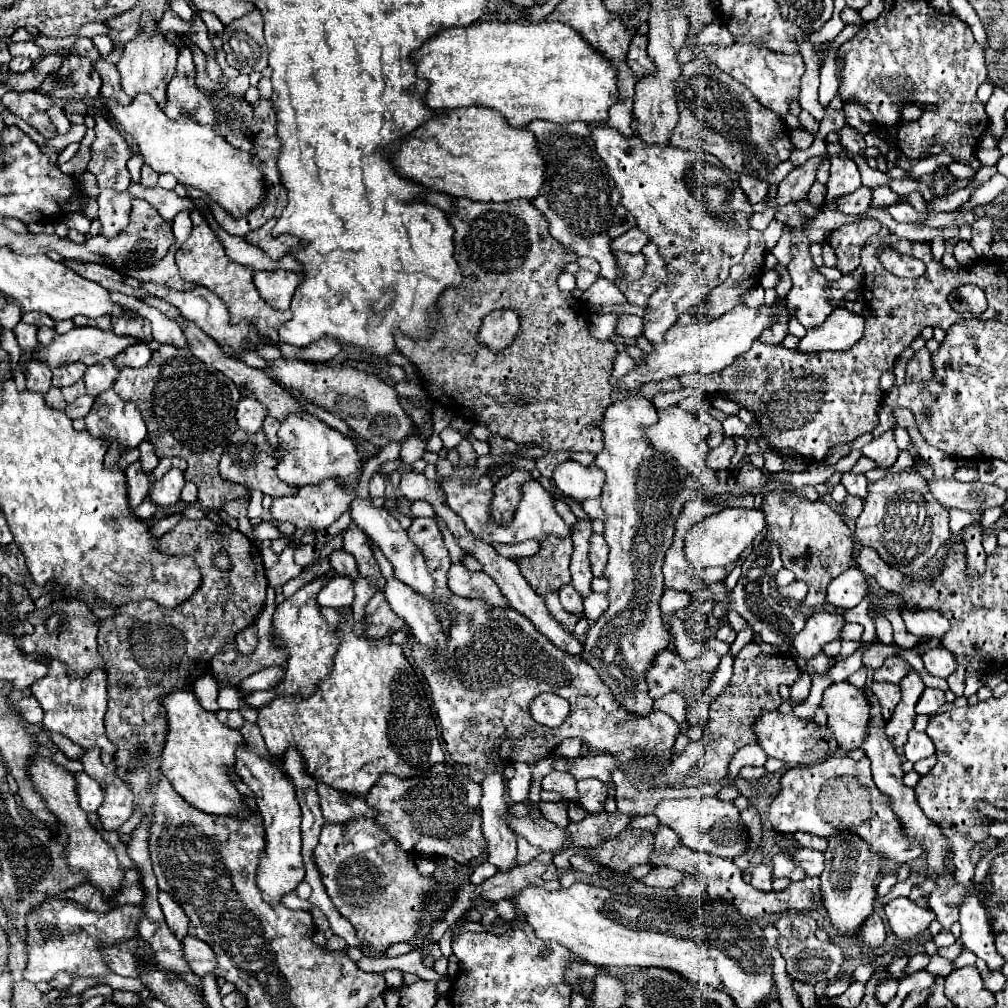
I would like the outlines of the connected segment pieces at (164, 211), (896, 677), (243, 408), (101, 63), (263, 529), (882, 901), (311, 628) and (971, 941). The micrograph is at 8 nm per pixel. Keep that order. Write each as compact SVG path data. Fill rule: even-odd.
M131 183L129 195L133 199L145 199L163 215L163 219L173 219L183 209L195 209L193 201L181 199L175 191L165 191L161 187L143 187L141 183Z
M887 657L885 663L875 669L873 677L875 681L889 681L889 683L899 683L907 673L911 671L911 665L899 657Z
M251 397L239 401L239 405L237 405L237 425L245 433L257 433L263 425L265 417L267 417L267 409L259 401L255 401Z
M103 57L99 61L93 63L95 71L101 75L103 79L103 87L101 87L101 95L99 99L115 99L119 105L129 105L129 97L125 95L125 91L121 89L121 79L119 73L115 69L115 65L107 63Z
M269 519L269 521L263 521L261 525L257 525L257 527L255 527L255 535L257 535L259 539L269 539L269 541L285 537L285 535L283 535L283 533L277 529L277 525L273 523L273 519Z
M913 873L907 881L895 883L895 885L891 887L891 891L889 891L885 897L879 897L879 899L877 899L877 903L879 903L879 905L887 905L889 901L893 901L893 899L897 899L897 897L907 897L907 895L911 893L911 887L915 885L915 879L917 879L917 875Z
M333 569L319 579L303 585L297 589L289 599L277 605L273 615L273 633L285 641L285 649L289 651L289 665L285 667L285 677L279 683L279 687L271 691L259 691L249 693L247 705L253 709L261 709L261 705L267 705L269 701L283 697L283 695L297 695L301 699L311 697L315 693L315 687L323 681L323 677L329 675L329 669L333 667L333 653L337 653L337 631L335 627L327 625L327 621L321 617L321 607L317 603L317 593L329 583L333 577Z
M969 893L963 899L959 913L961 913L959 923L961 923L963 945L979 959L983 959L991 971L1001 971L1005 965L1005 959L995 949L991 923L985 915L985 909L979 903L979 895Z

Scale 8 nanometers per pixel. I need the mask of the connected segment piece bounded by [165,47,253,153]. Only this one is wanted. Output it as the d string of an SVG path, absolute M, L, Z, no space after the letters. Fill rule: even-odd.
M185 47L179 51L175 79L171 79L169 87L167 87L165 115L169 115L169 119L189 115L195 121L199 121L201 125L211 125L217 131L217 135L225 137L237 149L253 153L253 107L243 97L235 97L233 93L229 93L225 89L215 91L213 95L201 91L195 85L195 75L197 75L197 69L193 65L193 54L190 49ZM217 101L221 101L221 105Z

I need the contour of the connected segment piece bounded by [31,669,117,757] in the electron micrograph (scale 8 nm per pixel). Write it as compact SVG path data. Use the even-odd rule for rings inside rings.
M93 669L87 677L70 678L68 672L63 676L51 676L49 673L31 687L31 693L37 697L43 713L45 727L49 731L69 737L73 743L83 749L101 747L101 757L115 757L115 745L107 739L103 717L107 711L107 673L105 669Z

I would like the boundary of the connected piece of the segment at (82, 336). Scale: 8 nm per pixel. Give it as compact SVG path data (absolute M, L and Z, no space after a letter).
M75 327L65 335L55 335L51 345L39 349L41 357L49 361L49 367L57 367L63 363L81 361L85 365L95 365L103 359L113 359L127 345L137 343L131 337L119 337L111 331L103 331L97 327Z

